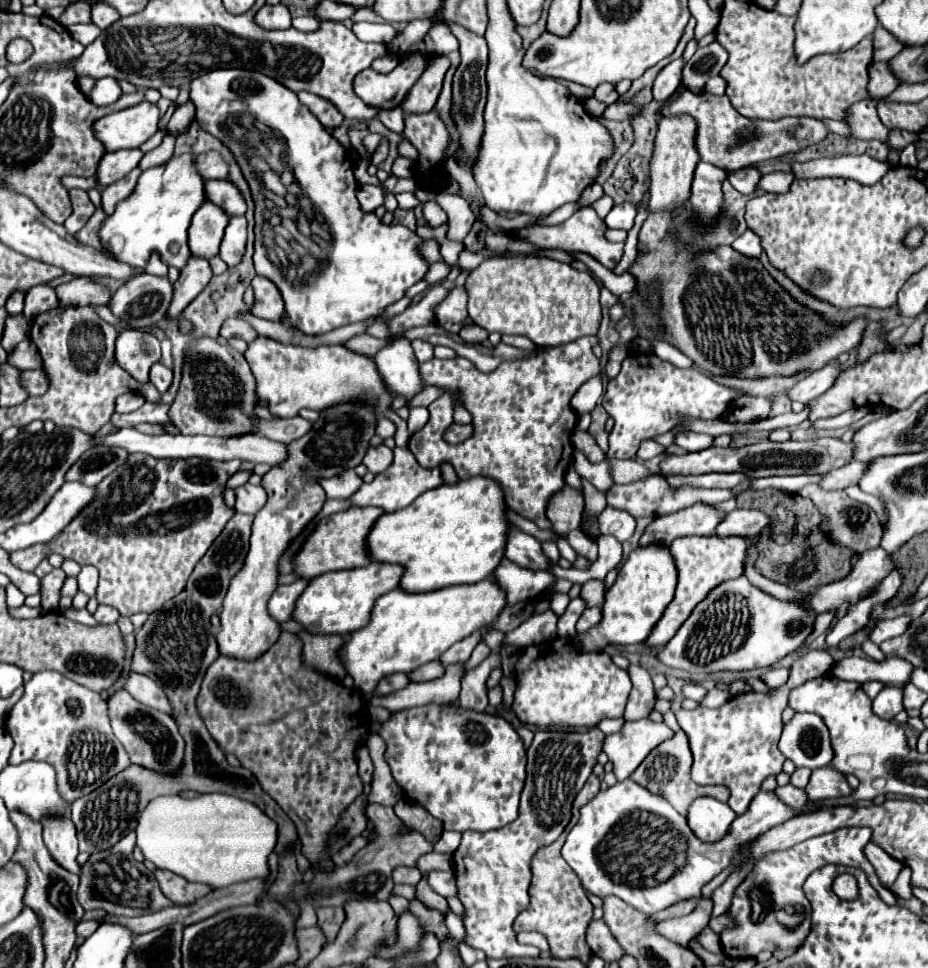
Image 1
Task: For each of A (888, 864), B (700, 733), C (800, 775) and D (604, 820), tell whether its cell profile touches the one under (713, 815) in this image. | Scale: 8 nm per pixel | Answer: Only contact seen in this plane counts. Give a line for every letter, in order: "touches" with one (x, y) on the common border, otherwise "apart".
A: apart
B: touches (732, 809)
C: apart
D: touches (706, 842)

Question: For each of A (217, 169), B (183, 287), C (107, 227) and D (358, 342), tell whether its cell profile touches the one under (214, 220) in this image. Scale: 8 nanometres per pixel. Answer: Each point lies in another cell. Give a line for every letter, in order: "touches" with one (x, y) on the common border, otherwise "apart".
A: apart
B: touches (200, 257)
C: touches (189, 225)
D: apart

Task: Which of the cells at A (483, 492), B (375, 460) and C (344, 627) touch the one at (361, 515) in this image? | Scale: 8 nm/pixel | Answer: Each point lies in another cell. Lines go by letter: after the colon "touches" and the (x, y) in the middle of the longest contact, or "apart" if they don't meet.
A: touches (366, 536)
B: apart
C: touches (340, 570)

